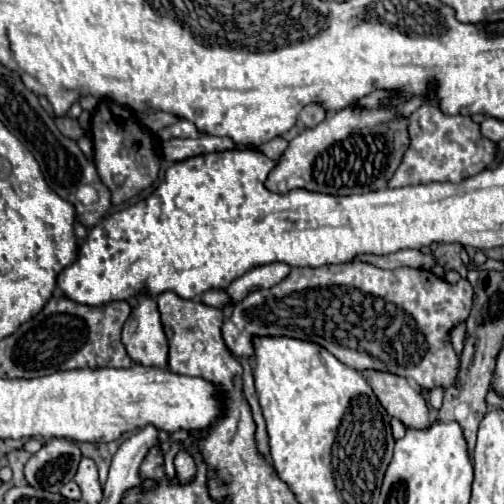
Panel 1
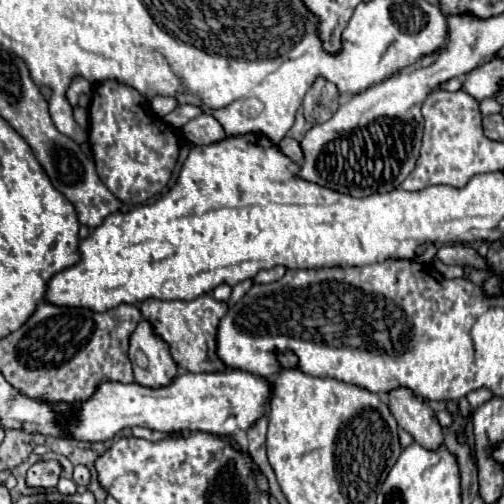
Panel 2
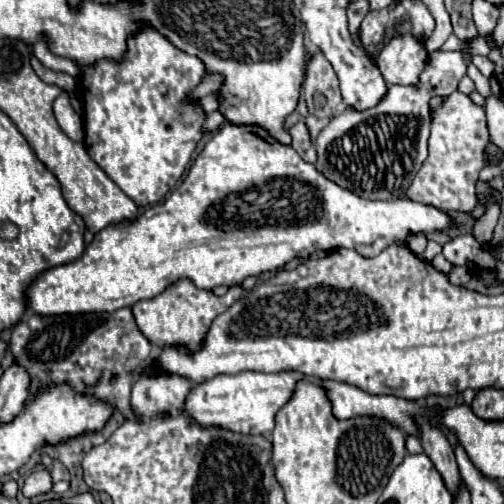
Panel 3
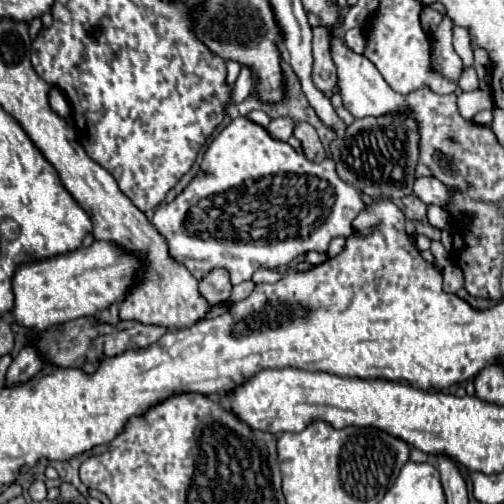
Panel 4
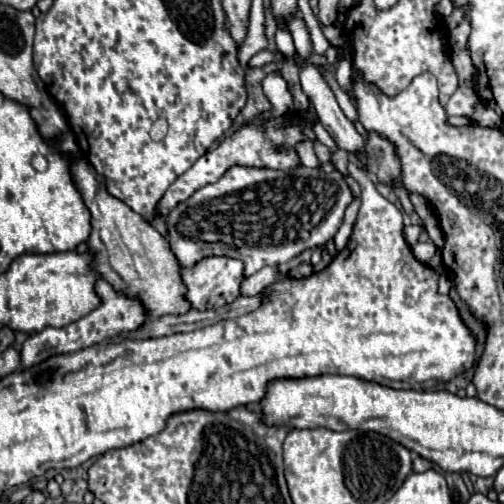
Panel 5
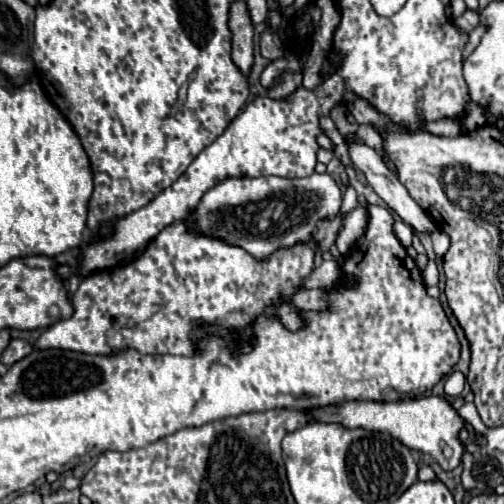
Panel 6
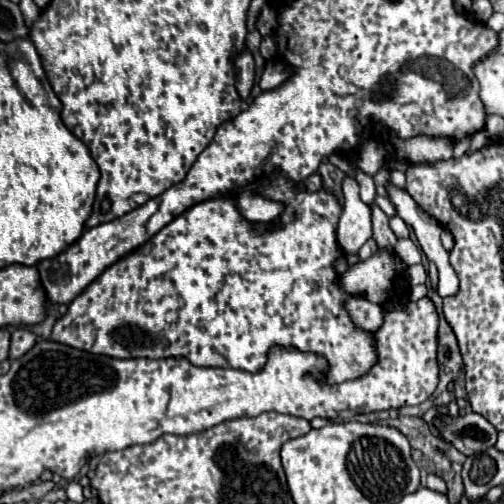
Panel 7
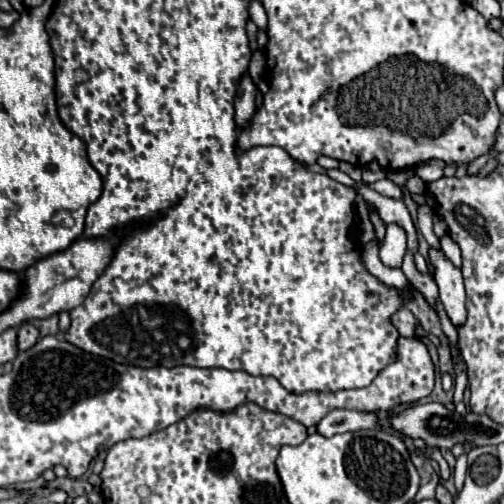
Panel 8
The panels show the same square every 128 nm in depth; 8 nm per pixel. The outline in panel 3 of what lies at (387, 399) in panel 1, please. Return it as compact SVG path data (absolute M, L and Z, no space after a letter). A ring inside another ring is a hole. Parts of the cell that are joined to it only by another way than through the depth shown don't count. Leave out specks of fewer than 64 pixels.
M418 418L418 424L420 424L420 442L424 446L426 456L432 460L432 464L440 472L446 488L452 492L452 496L456 496L460 492L462 478L460 478L454 450L450 446L448 438L444 436L444 432L438 426L430 424L430 420Z

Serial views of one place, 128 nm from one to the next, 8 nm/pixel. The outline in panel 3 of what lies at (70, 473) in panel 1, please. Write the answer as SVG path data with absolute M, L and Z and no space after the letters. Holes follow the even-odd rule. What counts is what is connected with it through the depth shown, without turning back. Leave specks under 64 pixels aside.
M38 470L38 472L32 472L26 478L26 482L22 486L22 494L26 498L32 498L32 496L38 496L38 494L50 492L50 488L52 488L52 478L50 478L48 470Z

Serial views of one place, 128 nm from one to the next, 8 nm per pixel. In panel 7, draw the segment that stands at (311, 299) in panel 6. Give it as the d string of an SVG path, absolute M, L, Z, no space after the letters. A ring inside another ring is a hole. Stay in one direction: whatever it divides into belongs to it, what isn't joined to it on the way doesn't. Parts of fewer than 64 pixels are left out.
M362 296L350 298L346 302L346 310L360 328L366 328L370 332L374 332L376 328L380 328L380 324L384 324L384 308L380 304L364 300Z

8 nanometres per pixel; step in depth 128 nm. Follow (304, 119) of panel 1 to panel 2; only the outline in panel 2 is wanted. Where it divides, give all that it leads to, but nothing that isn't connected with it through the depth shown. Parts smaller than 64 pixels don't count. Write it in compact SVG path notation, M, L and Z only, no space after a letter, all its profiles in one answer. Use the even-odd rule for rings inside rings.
M318 76L316 82L310 86L310 90L304 96L302 112L308 122L322 124L324 120L330 120L336 114L338 106L340 106L338 88L332 82Z

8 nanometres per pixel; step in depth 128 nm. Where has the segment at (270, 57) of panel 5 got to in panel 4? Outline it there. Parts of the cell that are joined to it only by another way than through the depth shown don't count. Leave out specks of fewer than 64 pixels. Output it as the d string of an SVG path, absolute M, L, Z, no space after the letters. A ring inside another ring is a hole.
M244 66L232 90L232 102L242 102L250 92L252 92L252 72L248 66Z

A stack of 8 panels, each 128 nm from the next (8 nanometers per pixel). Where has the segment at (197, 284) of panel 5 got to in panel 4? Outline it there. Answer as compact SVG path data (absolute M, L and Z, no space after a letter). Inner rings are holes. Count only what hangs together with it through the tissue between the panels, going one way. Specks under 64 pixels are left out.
M216 268L216 270L208 272L208 276L204 276L200 280L200 294L212 306L220 304L220 302L226 302L228 296L232 294L232 282L230 282L228 272L224 272L222 268Z

